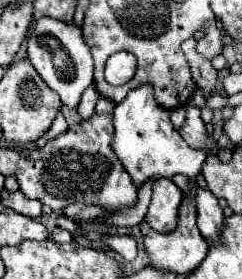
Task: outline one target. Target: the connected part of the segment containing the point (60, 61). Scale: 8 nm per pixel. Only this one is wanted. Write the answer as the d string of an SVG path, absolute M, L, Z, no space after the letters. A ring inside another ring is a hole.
M41 16L29 34L27 58L37 74L45 80L45 84L61 96L61 102L67 108L77 108L81 94L93 84L93 58L81 36L81 30L75 24L65 24L55 18Z

